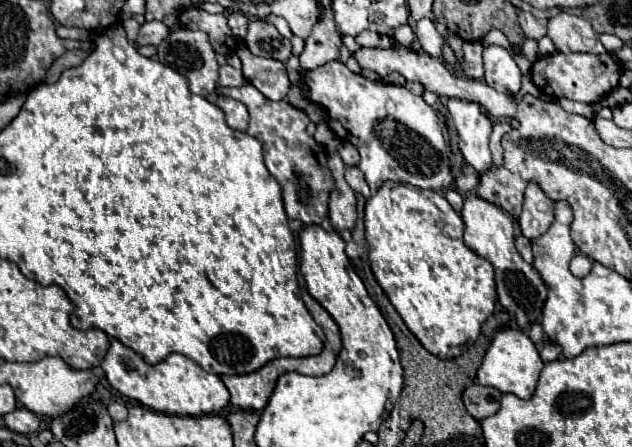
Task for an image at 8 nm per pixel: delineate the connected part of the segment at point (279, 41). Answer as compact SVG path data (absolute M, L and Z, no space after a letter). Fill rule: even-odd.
M255 21L249 23L249 33L245 37L247 49L259 57L271 57L277 61L287 61L291 53L291 41L285 39L273 25Z

